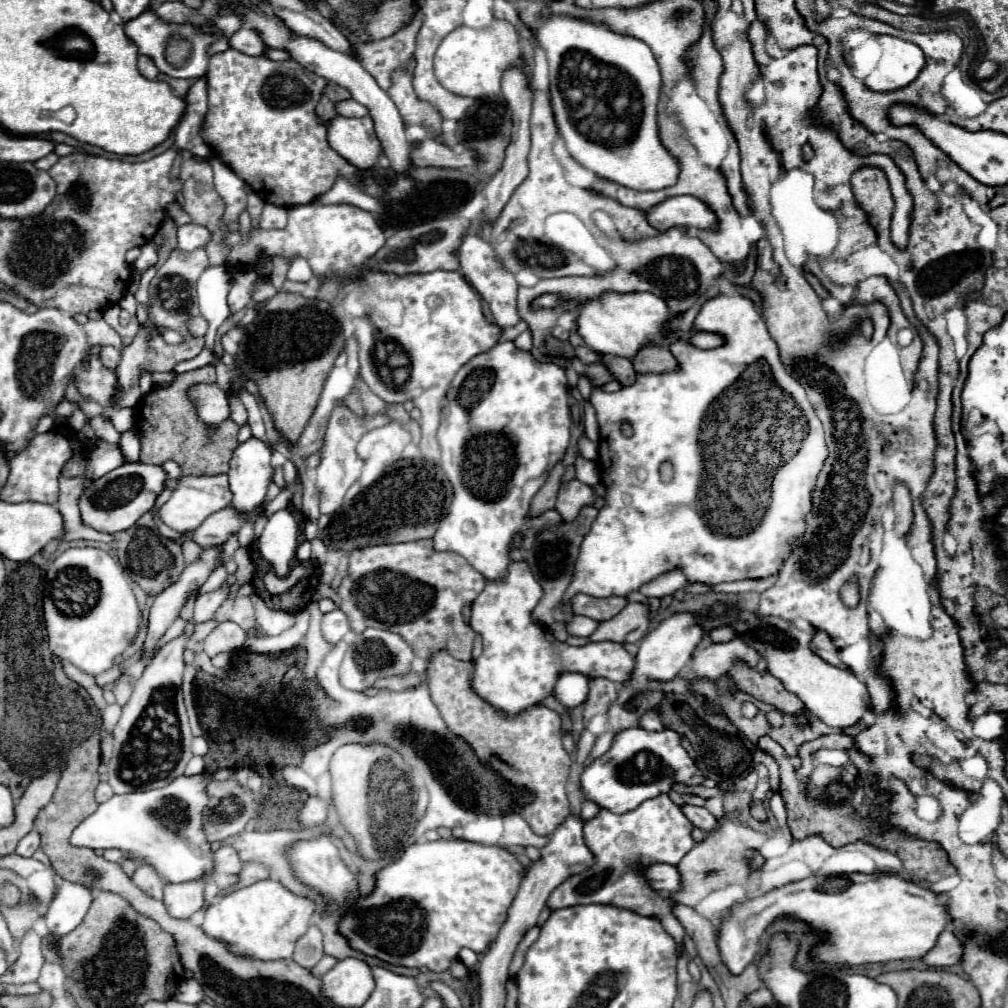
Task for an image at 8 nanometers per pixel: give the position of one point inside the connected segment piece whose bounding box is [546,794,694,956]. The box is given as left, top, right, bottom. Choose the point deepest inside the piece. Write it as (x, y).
(657, 831)

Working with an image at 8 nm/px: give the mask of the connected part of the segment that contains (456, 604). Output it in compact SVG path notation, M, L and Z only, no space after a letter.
M416 540L366 546L350 552L348 574L344 576L338 594L342 598L340 610L348 616L354 632L380 628L402 634L414 654L424 660L442 648L458 660L472 660L476 634L464 622L462 606L474 602L482 588L484 578L460 554L436 552L432 540Z

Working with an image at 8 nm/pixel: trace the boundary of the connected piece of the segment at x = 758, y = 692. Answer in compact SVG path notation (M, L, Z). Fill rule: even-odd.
M744 664L734 666L734 670L730 672L730 678L734 680L734 684L738 686L738 690L776 706L778 710L796 716L800 722L804 722L804 704L798 700L796 694L790 694L782 682L778 682L774 676L770 676L768 672L758 672L752 670Z

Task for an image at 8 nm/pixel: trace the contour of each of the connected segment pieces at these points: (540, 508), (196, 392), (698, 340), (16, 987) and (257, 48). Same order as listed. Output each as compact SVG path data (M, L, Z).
M558 462L558 464L550 470L546 484L538 490L538 494L536 494L536 496L532 498L532 502L530 502L530 516L532 516L532 518L534 518L534 516L542 516L546 510L552 510L552 508L554 508L562 474L564 474L564 466Z
M194 384L186 390L186 396L194 404L198 418L206 426L216 428L226 418L230 418L226 394L218 388L218 384Z
M696 332L696 334L688 334L686 338L688 342L692 342L698 348L716 348L722 344L722 336L718 334L708 334L708 332Z
M2 984L8 994L40 994L38 984Z
M250 28L236 30L228 38L228 44L230 44L230 48L234 48L238 52L244 52L244 54L250 54L250 56L262 56L264 50L266 50L266 46L260 40L260 36L254 30L250 30Z

